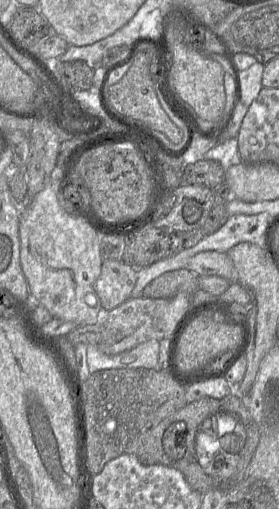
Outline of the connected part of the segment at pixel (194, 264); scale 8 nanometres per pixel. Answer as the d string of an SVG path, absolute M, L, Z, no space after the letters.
M202 251L186 262L186 268L199 276L221 276L231 282L237 282L237 271L226 252Z

